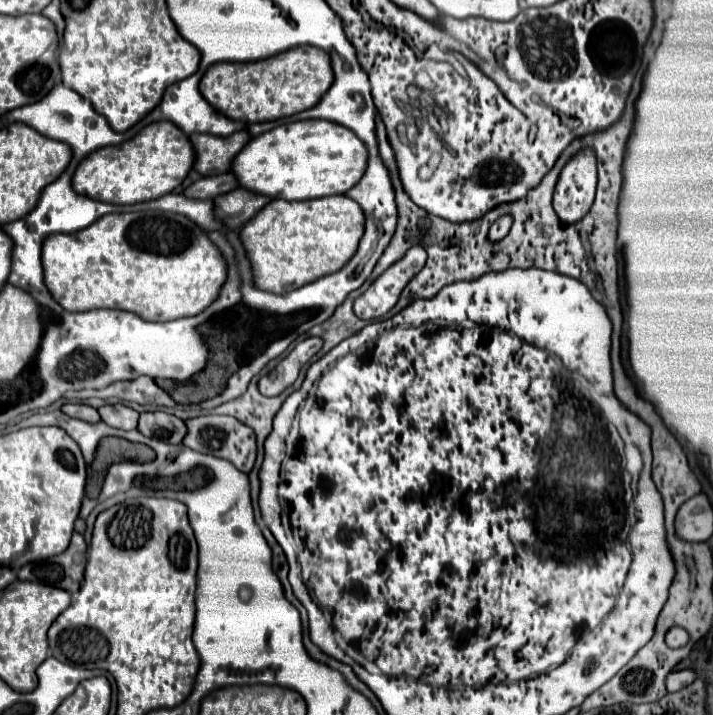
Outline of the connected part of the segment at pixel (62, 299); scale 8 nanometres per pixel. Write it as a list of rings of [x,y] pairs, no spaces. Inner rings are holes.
[[[161,211],[139,213],[111,213],[97,219],[83,231],[49,235],[41,251],[45,285],[51,297],[65,311],[91,311],[91,309],[123,309],[147,321],[169,321],[201,313],[215,301],[227,269],[221,253],[209,241],[207,233],[197,229],[187,217]]]

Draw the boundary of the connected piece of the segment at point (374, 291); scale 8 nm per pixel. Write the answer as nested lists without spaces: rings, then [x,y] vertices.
[[[419,244],[413,245],[407,251],[407,257],[403,257],[403,261],[397,261],[395,265],[391,265],[383,275],[379,275],[371,283],[371,287],[365,293],[361,293],[355,299],[353,305],[355,315],[359,319],[371,321],[389,313],[399,301],[407,281],[423,269],[425,261],[427,261],[427,251]]]

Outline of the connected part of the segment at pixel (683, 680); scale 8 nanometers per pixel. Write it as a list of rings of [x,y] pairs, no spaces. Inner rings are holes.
[[[685,669],[685,671],[673,671],[673,673],[667,675],[665,687],[667,687],[667,691],[679,691],[685,685],[689,685],[693,679],[695,679],[695,673],[689,671],[689,669]]]

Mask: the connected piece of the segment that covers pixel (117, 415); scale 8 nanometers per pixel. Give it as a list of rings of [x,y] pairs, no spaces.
[[[103,405],[97,411],[101,415],[101,421],[111,427],[119,427],[119,429],[135,429],[137,427],[139,413],[125,405]]]

